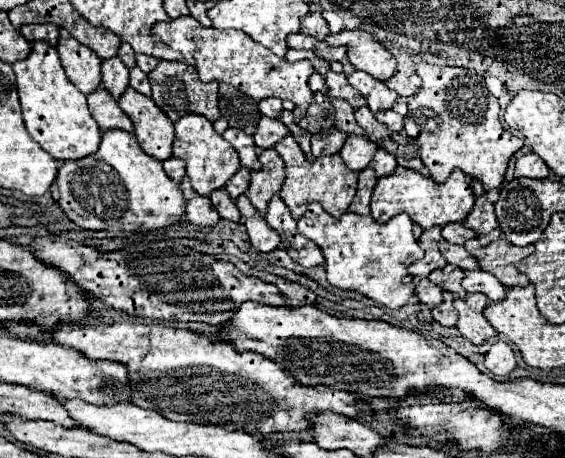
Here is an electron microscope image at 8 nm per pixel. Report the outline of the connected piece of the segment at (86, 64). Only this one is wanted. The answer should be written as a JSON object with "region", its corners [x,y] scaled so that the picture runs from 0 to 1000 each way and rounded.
{"region":[[[104,63],[101,111],[122,177],[150,207],[179,190],[179,129],[150,98],[133,90],[119,63]]]}

